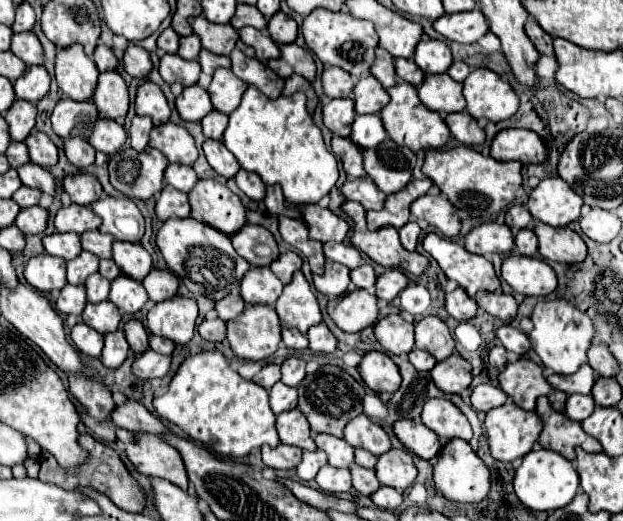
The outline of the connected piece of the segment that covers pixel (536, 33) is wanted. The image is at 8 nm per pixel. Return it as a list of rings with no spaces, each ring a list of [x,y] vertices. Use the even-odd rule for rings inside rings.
[[[528,17],[528,21],[526,21],[526,35],[530,37],[530,41],[538,49],[538,53],[554,55],[554,51],[552,51],[552,37],[532,17]]]

